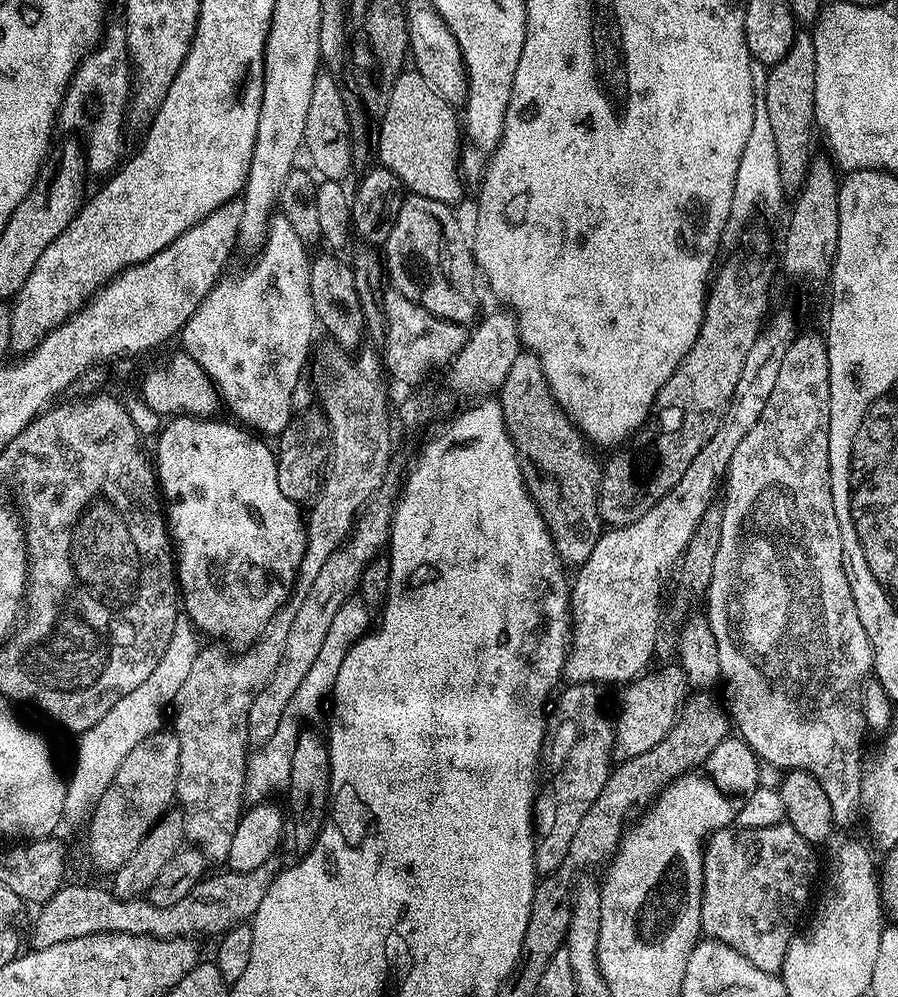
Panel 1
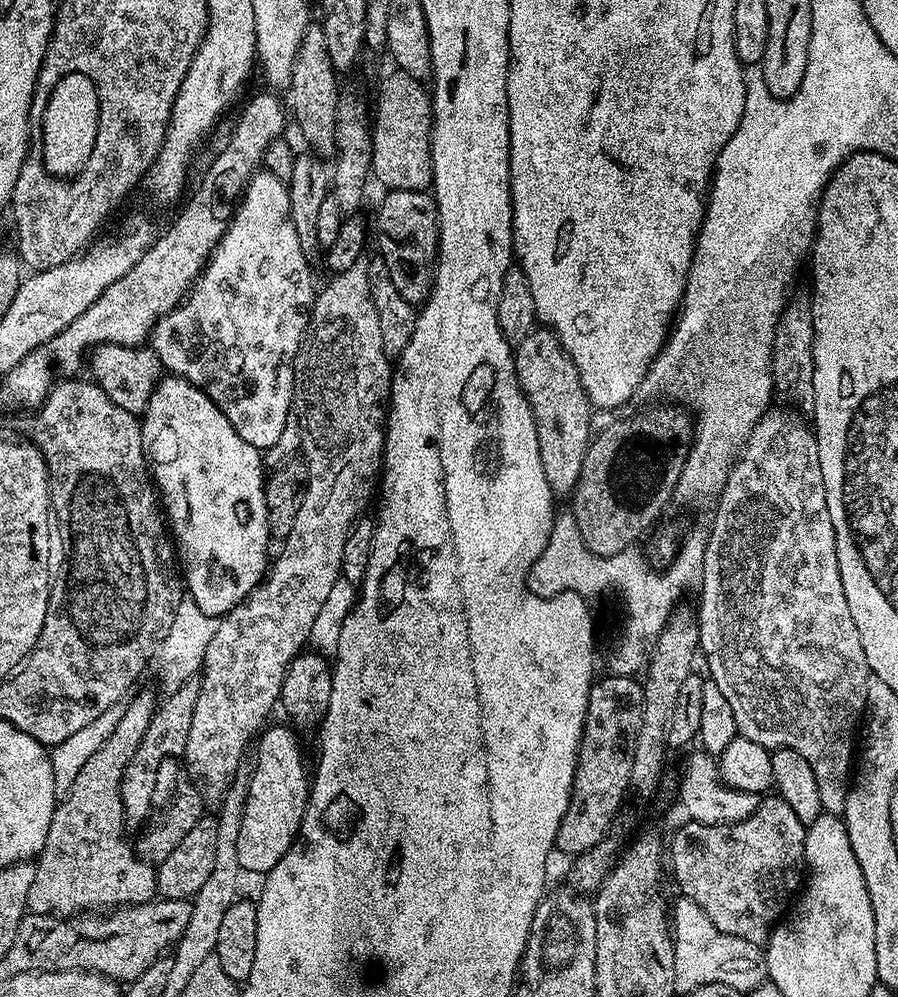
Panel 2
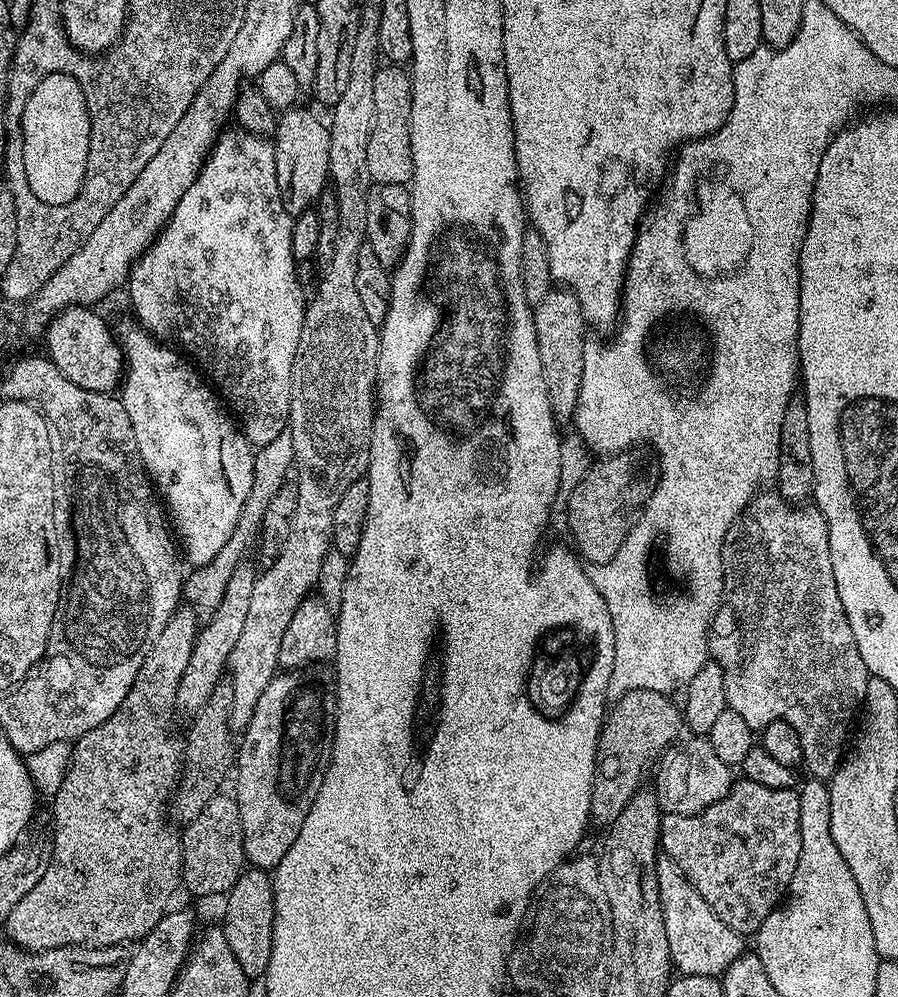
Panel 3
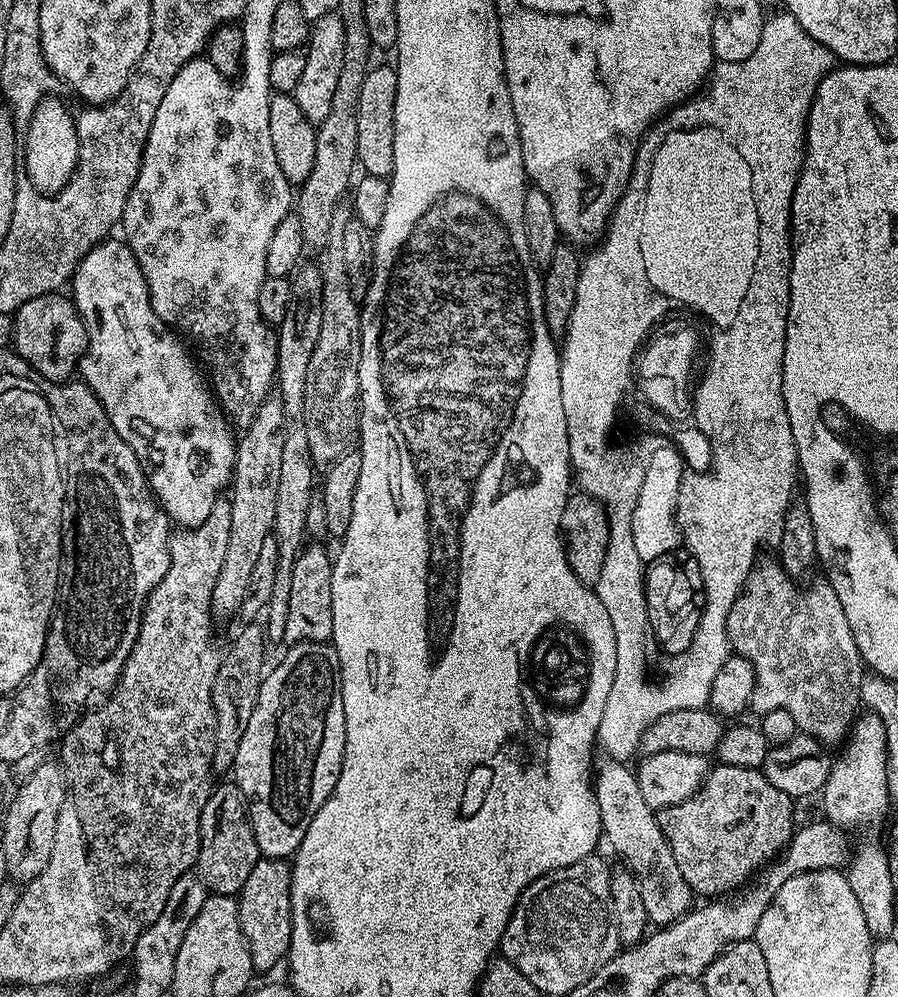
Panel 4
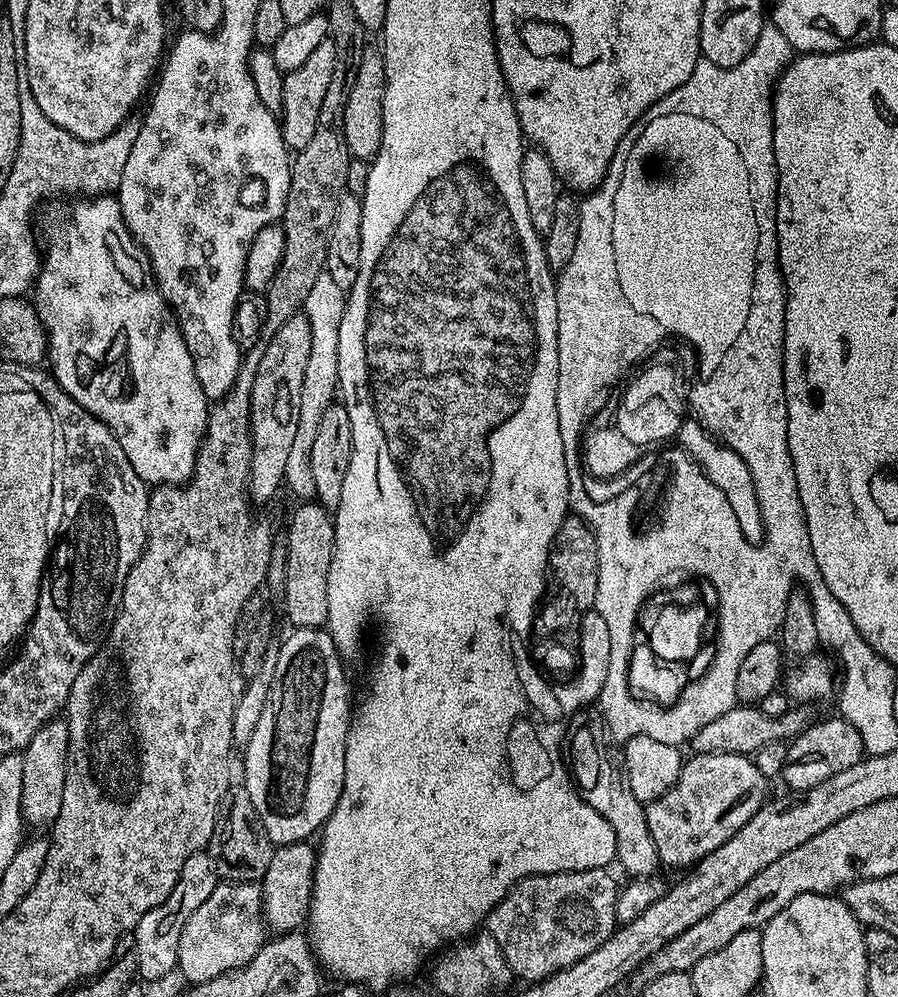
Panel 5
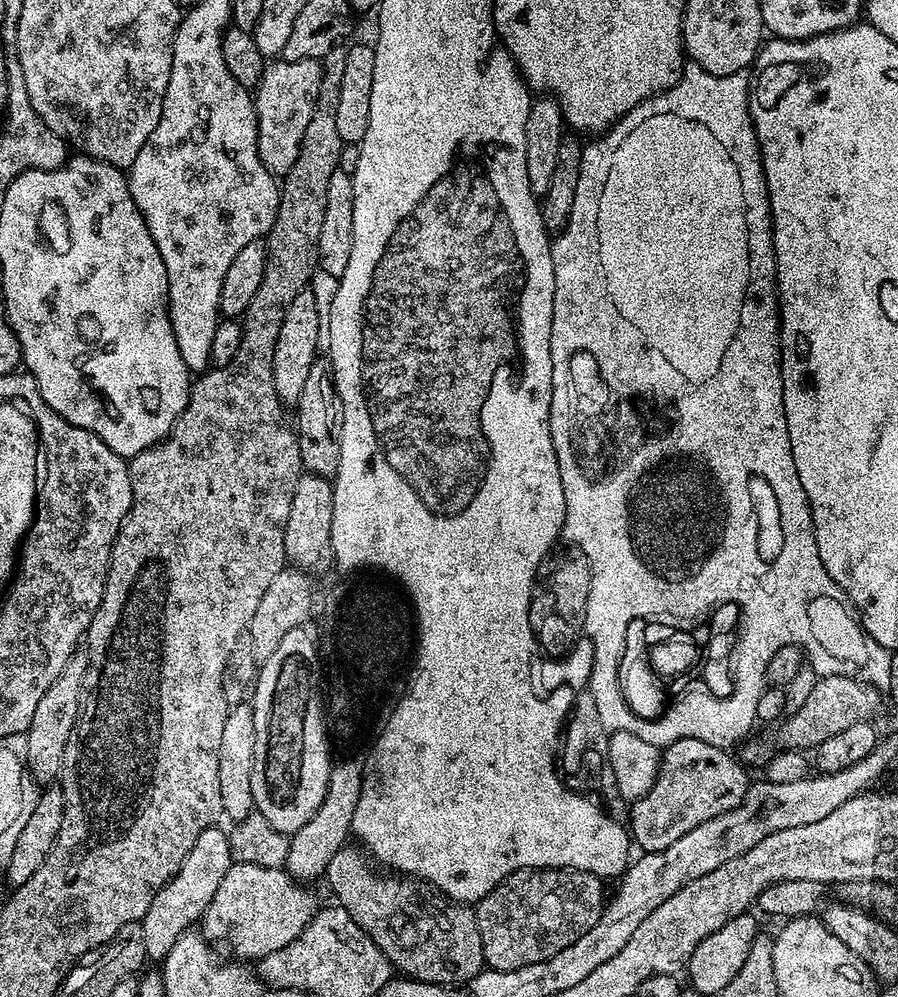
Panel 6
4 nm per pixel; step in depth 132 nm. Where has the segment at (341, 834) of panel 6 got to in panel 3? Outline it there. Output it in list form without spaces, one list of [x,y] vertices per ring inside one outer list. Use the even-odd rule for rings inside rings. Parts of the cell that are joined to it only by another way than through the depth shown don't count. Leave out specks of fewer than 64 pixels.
[[[245,867],[227,898],[226,918],[222,922],[226,942],[230,942],[230,950],[234,950],[238,966],[242,966],[242,974],[246,974],[249,981],[259,981],[266,974],[266,966],[270,966],[270,950],[274,942],[272,877],[265,869]]]

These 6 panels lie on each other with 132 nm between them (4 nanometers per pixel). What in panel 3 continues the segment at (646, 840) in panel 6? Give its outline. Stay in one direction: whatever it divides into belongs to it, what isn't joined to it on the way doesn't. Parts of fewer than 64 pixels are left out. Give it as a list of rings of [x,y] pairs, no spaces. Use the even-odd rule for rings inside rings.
[[[740,778],[733,783],[732,789],[726,794],[726,798],[714,802],[714,806],[706,806],[706,810],[702,810],[698,814],[670,814],[666,812],[660,817],[660,846],[663,855],[673,860],[678,866],[678,870],[682,870],[682,874],[690,882],[690,886],[694,886],[694,890],[698,890],[698,894],[702,894],[702,898],[706,898],[706,906],[710,906],[710,910],[714,910],[714,914],[718,914],[718,918],[722,918],[722,922],[726,922],[726,926],[730,926],[735,932],[741,934],[756,933],[762,926],[762,922],[766,922],[768,915],[775,908],[780,907],[787,893],[790,878],[794,878],[794,866],[798,866],[798,854],[802,854],[802,829],[800,819],[798,819],[799,797],[800,793],[795,787],[771,788],[747,778]]]

